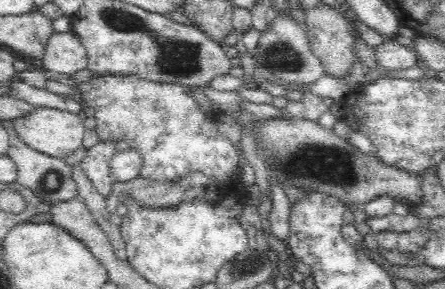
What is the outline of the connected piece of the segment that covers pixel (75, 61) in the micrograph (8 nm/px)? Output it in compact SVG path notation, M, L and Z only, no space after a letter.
M70 29L67 32L54 33L47 43L41 62L49 71L71 76L87 67L88 57L81 40Z

